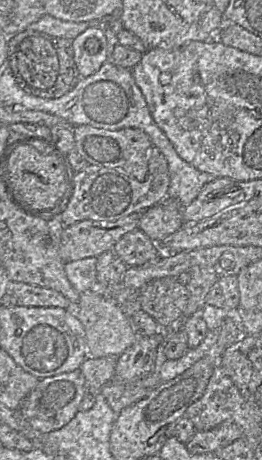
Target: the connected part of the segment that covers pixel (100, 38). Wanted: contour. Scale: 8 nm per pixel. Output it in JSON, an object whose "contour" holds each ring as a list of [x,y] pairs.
{"contour":[[[90,26],[71,40],[74,62],[80,77],[94,74],[107,61],[106,37],[97,26]]]}

